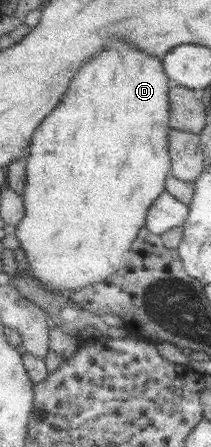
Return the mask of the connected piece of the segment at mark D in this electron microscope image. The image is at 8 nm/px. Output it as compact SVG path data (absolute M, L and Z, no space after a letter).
M114 38L104 52L82 66L82 70L71 83L70 92L66 94L66 98L37 130L32 153L28 158L29 186L24 194L27 216L17 227L17 236L23 244L22 248L27 251L31 273L47 288L67 294L74 293L98 282L105 282L124 267L131 251L134 250L135 242L139 238L142 228L146 226L146 216L150 206L154 204L161 193L166 191L166 181L171 176L172 163L169 148L169 130L171 130L169 90L171 84L161 58L145 54L136 46L132 46L120 38Z

